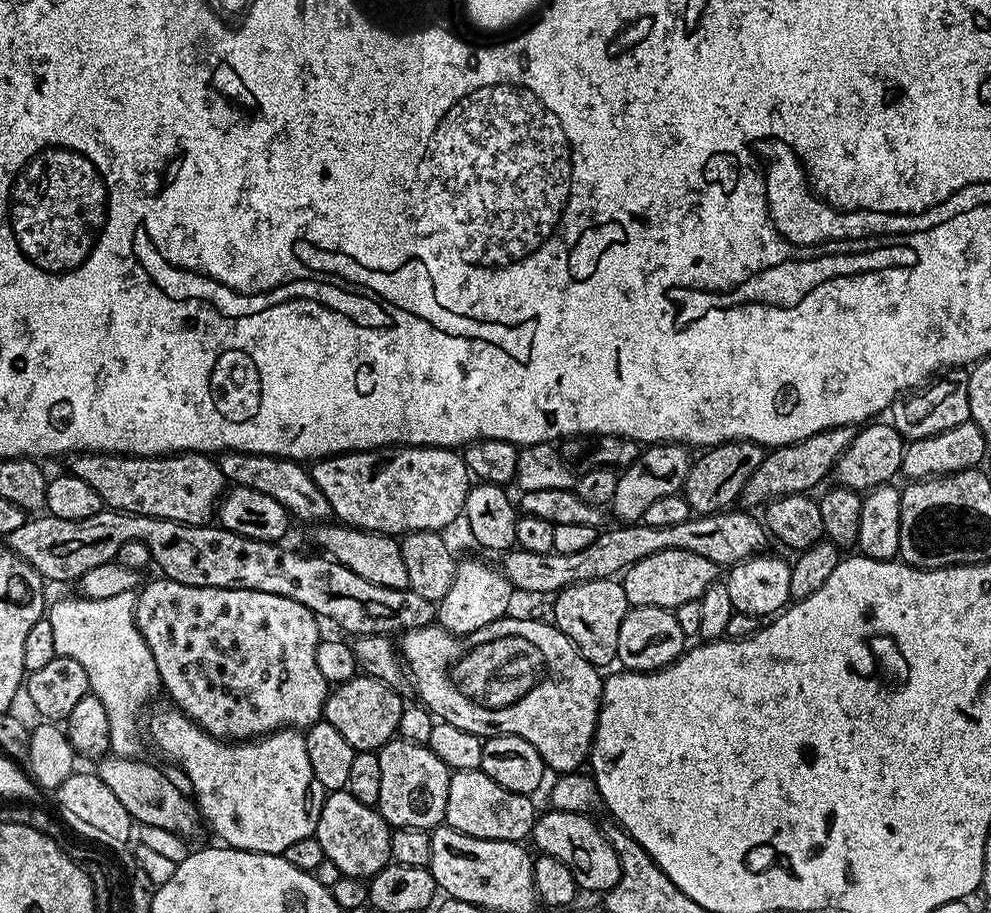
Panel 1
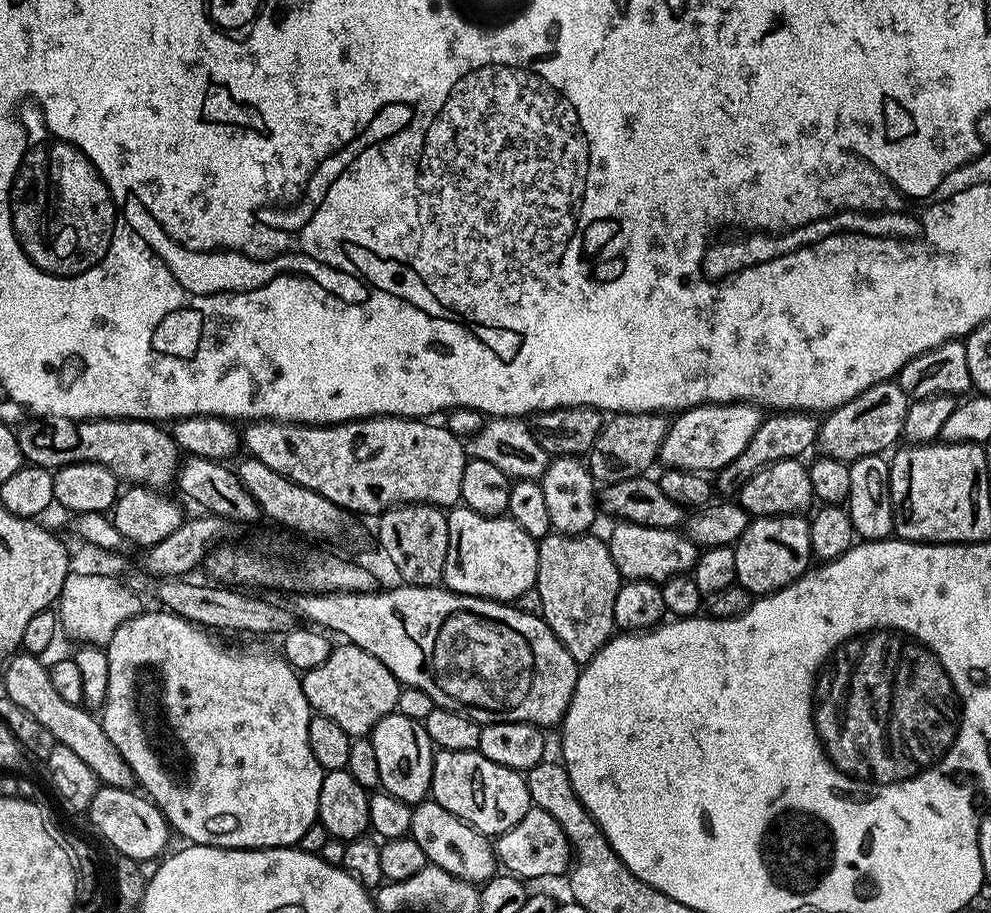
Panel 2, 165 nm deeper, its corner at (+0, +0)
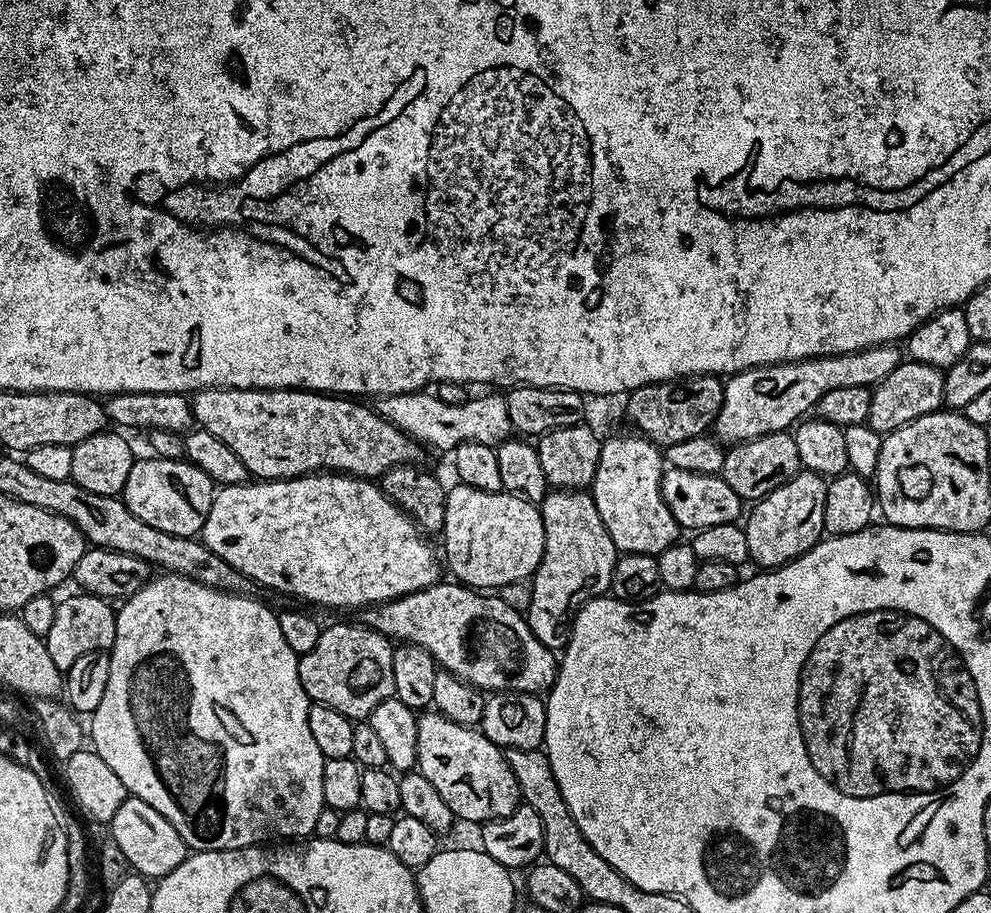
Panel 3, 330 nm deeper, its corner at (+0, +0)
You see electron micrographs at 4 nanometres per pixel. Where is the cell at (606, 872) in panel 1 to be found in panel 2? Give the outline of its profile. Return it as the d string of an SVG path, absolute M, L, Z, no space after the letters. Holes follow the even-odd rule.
M535 806L529 808L518 826L510 826L510 830L495 837L494 851L503 871L525 882L540 880L543 876L563 877L572 862L572 847L568 844L566 834L562 834L562 826L558 826L558 822L554 822L546 810Z

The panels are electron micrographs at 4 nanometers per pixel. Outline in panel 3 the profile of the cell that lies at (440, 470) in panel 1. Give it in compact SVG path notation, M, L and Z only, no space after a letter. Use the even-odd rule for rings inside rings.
M201 388L190 400L192 406L192 419L201 428L205 428L218 442L226 442L238 458L242 458L242 466L253 477L261 480L289 480L299 476L311 476L317 472L339 472L345 476L363 476L365 478L379 478L384 473L395 468L397 464L411 464L419 461L421 445L402 430L398 430L388 420L380 415L375 407L367 408L367 403L356 398L349 398L339 394L325 394L322 392L306 392L302 388Z

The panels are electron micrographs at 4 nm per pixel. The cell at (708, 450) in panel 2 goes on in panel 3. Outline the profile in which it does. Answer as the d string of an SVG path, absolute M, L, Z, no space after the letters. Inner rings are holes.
M895 343L880 344L877 348L848 352L845 356L816 356L812 360L763 364L760 368L732 373L724 380L724 401L714 425L715 439L731 446L762 438L766 434L789 431L797 421L815 409L822 394L838 390L838 386L867 388L879 384L886 374L890 374L890 370L902 362L902 352L900 356L896 348L899 347Z

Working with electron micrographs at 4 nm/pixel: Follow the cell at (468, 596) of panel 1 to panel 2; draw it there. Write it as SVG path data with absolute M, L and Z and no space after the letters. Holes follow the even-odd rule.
M463 506L453 507L447 517L450 542L446 550L443 587L458 594L501 602L514 602L526 590L536 587L540 545L537 540L530 538L530 534L526 534L526 530L522 530L522 526L518 526L518 522L508 519L507 515L483 516Z

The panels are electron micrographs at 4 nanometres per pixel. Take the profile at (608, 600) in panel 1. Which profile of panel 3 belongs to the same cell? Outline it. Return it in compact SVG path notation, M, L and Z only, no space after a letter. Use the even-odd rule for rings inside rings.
M552 490L545 496L544 500L538 505L540 510L540 517L542 518L542 526L544 527L544 553L542 554L542 562L537 566L535 572L530 577L530 585L532 587L532 597L530 598L530 606L526 613L526 619L530 630L534 634L534 638L538 638L538 642L542 642L546 647L553 650L563 649L567 644L569 635L572 631L572 621L575 620L577 612L580 607L586 603L587 600L593 600L596 596L603 596L612 587L612 575L614 574L614 566L618 559L618 553L614 542L610 538L610 534L606 534L606 526L602 526L602 518L598 518L598 506L594 506L594 498L591 491L565 491Z

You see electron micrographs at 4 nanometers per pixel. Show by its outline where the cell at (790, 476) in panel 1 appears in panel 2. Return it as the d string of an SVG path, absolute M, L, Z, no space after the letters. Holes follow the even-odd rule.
M895 379L883 380L850 398L842 406L831 409L820 423L815 447L830 458L851 462L863 456L878 456L887 453L888 447L903 434L910 397L903 385Z

